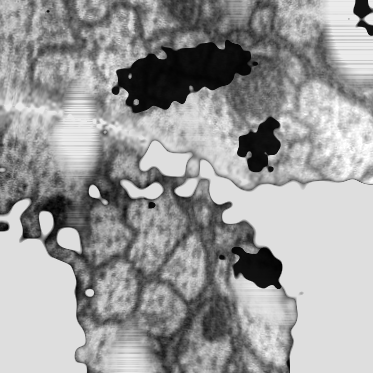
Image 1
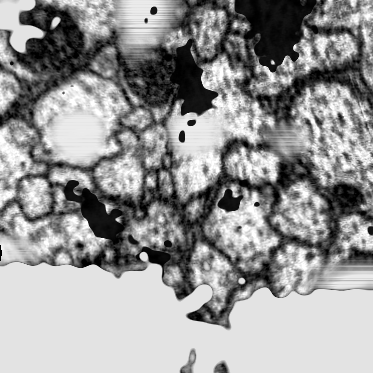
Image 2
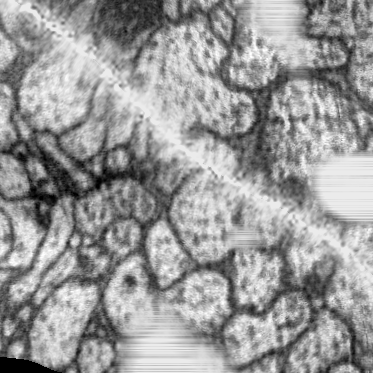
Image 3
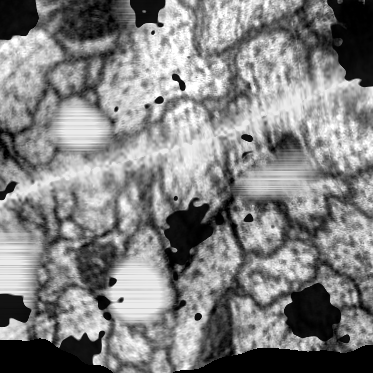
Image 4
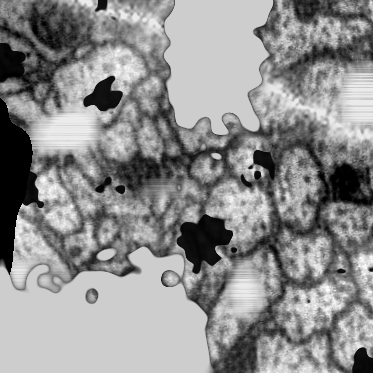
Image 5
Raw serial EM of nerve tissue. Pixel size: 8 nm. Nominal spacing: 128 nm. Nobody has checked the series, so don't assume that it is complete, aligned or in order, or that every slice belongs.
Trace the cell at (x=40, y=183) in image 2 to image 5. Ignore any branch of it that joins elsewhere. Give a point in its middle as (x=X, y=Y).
(x=55, y=205)

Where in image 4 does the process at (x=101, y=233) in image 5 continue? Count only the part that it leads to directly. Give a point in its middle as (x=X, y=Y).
(x=63, y=192)

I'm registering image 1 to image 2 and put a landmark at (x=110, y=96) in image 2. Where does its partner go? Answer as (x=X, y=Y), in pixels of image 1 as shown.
(x=307, y=99)

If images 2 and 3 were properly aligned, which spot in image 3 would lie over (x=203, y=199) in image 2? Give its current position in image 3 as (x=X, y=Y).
(x=176, y=181)

